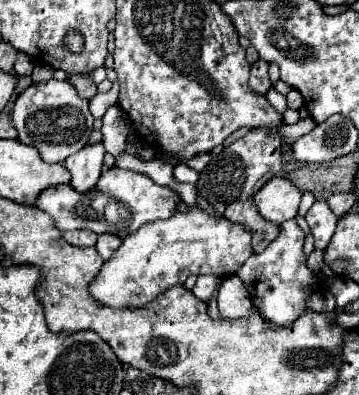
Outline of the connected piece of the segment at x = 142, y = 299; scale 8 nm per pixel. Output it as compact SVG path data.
M189 207L187 211L175 211L165 221L153 221L141 225L135 233L127 235L121 247L107 259L97 273L95 281L89 283L89 293L107 307L113 309L135 309L145 307L165 293L173 285L183 285L189 275L219 275L229 277L241 269L241 265L251 257L251 233L245 225L233 225L227 217L219 213L207 213L201 207Z

